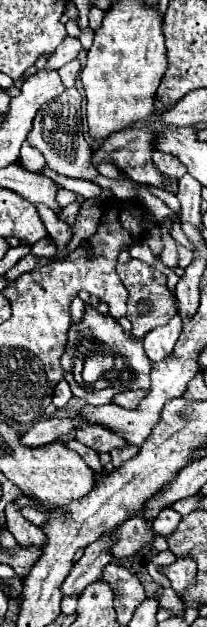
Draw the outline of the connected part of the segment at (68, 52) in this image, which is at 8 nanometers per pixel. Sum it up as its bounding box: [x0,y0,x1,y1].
[46,36,82,70]

